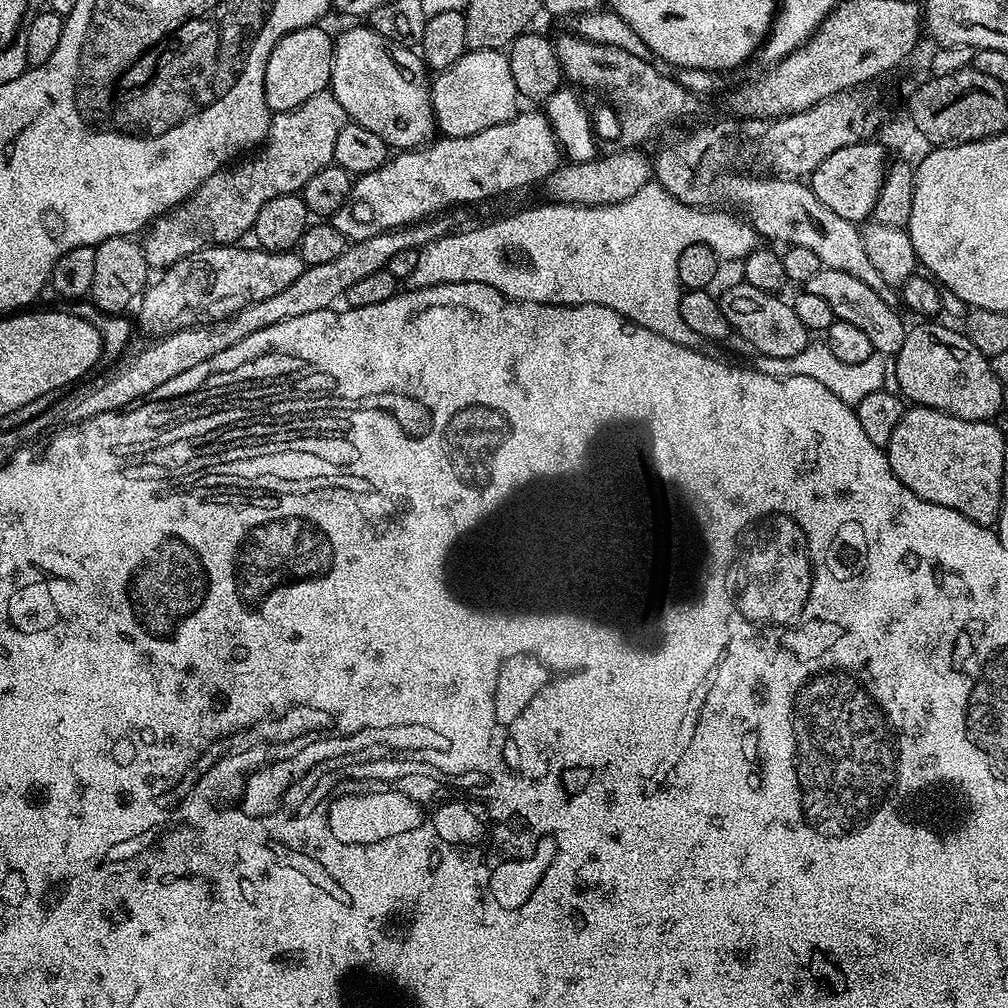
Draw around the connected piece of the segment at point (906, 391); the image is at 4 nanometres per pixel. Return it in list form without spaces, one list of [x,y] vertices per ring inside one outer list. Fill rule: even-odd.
[[[920,322],[917,323],[920,324],[917,328],[909,327],[902,342],[902,350],[898,350],[895,354],[898,382],[901,383],[903,399],[921,408],[937,408],[940,412],[963,420],[991,421],[1005,407],[1005,385],[1001,384],[998,378],[994,378],[994,370],[990,370],[988,357],[982,355],[969,342],[963,331],[956,329],[955,332],[944,324],[936,323],[940,322]]]

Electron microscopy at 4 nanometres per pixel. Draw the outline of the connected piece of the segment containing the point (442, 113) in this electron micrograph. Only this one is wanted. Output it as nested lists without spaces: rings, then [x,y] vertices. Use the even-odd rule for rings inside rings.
[[[494,48],[465,52],[458,62],[454,62],[454,66],[435,73],[430,91],[436,126],[444,136],[466,138],[511,120],[518,112],[518,93],[514,86],[514,74],[510,74],[510,62],[503,51]]]

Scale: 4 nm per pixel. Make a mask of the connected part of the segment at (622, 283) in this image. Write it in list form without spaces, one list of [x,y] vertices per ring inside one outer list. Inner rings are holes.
[[[655,182],[642,186],[638,194],[617,204],[586,206],[543,203],[537,208],[524,208],[505,220],[496,220],[481,228],[457,230],[430,242],[425,248],[419,249],[418,263],[408,276],[407,287],[429,288],[454,282],[482,282],[486,286],[494,286],[494,290],[506,298],[527,304],[597,304],[622,314],[627,320],[654,334],[670,338],[676,344],[696,348],[701,343],[700,336],[694,334],[686,322],[682,322],[680,313],[682,285],[676,273],[678,254],[682,254],[682,250],[691,244],[705,244],[714,250],[721,261],[740,262],[758,247],[758,233],[747,219],[739,215],[731,216],[728,210],[709,210],[704,206],[683,204]],[[512,251],[524,259],[524,264],[516,264]]]

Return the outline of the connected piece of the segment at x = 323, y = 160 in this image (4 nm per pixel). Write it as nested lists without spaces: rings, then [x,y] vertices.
[[[331,90],[306,98],[306,102],[294,110],[275,113],[259,151],[221,168],[206,178],[189,200],[183,200],[177,208],[169,208],[148,225],[142,236],[148,265],[167,270],[182,258],[204,248],[232,246],[239,241],[236,240],[239,236],[249,235],[252,223],[258,218],[258,210],[262,210],[270,198],[299,193],[318,170],[333,163],[334,141],[345,122],[342,106]]]

